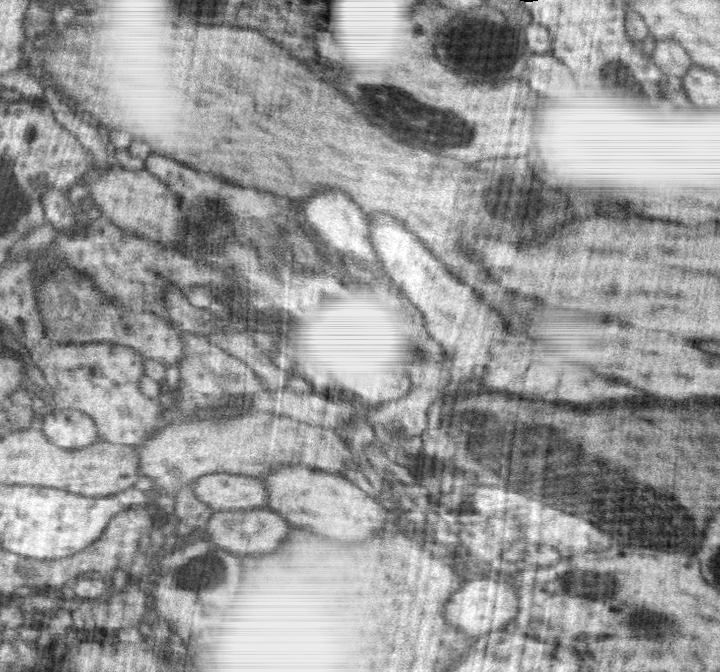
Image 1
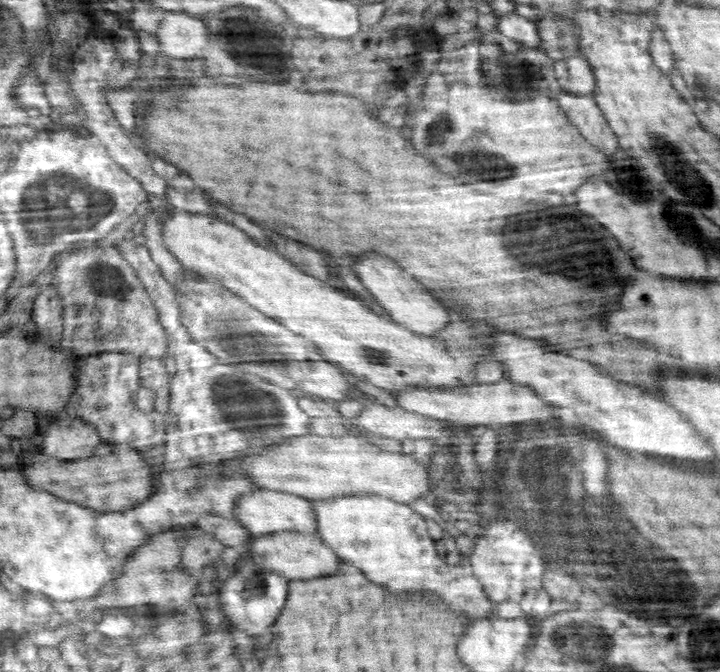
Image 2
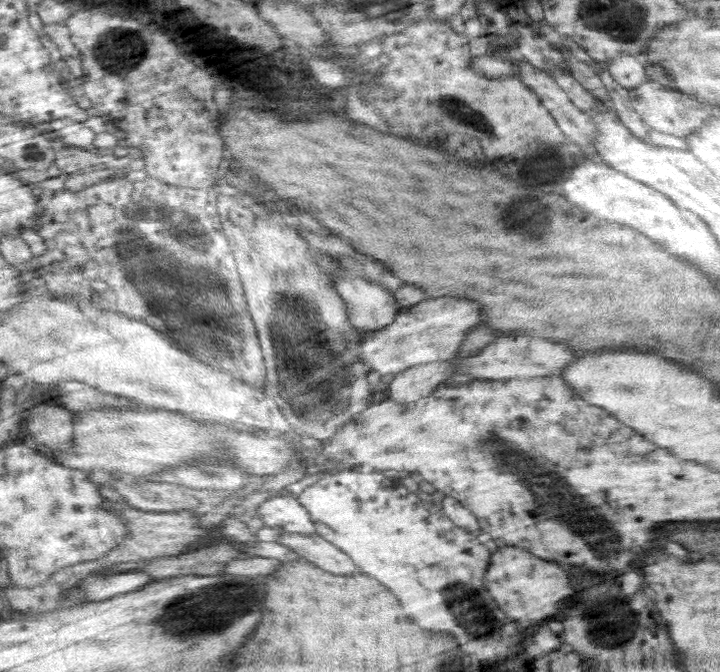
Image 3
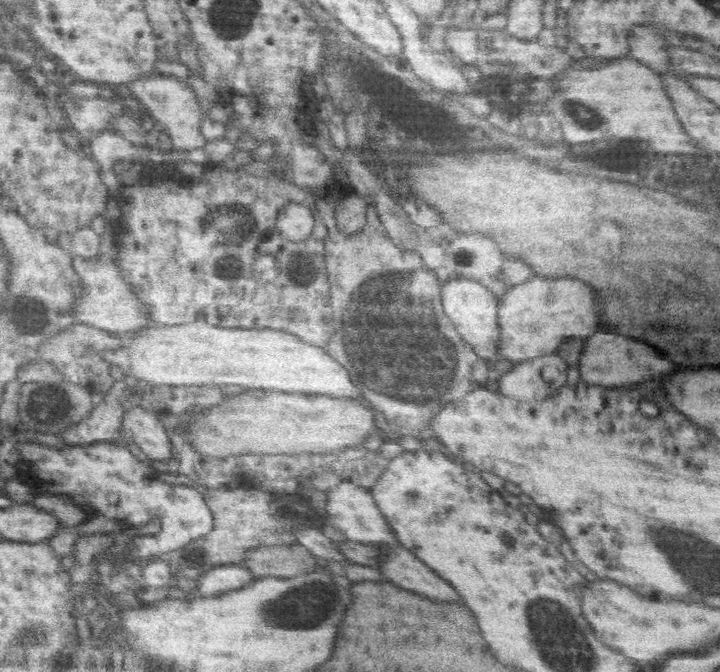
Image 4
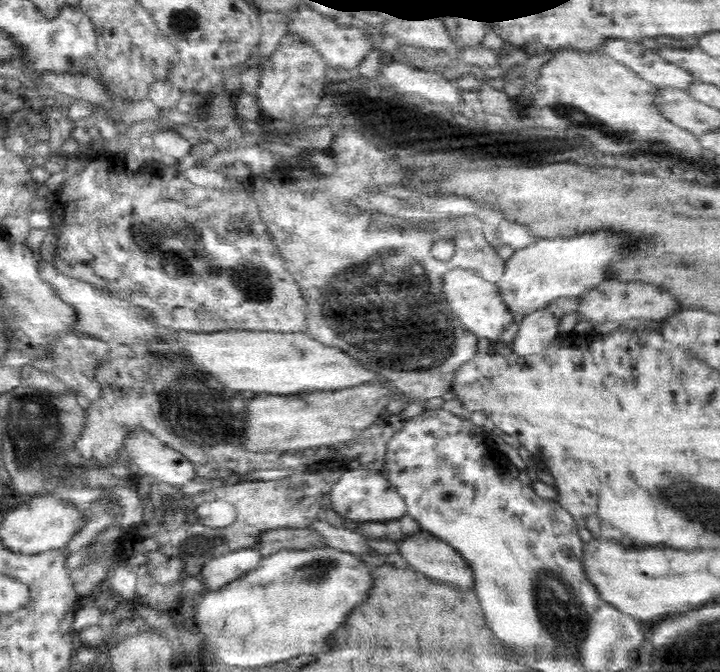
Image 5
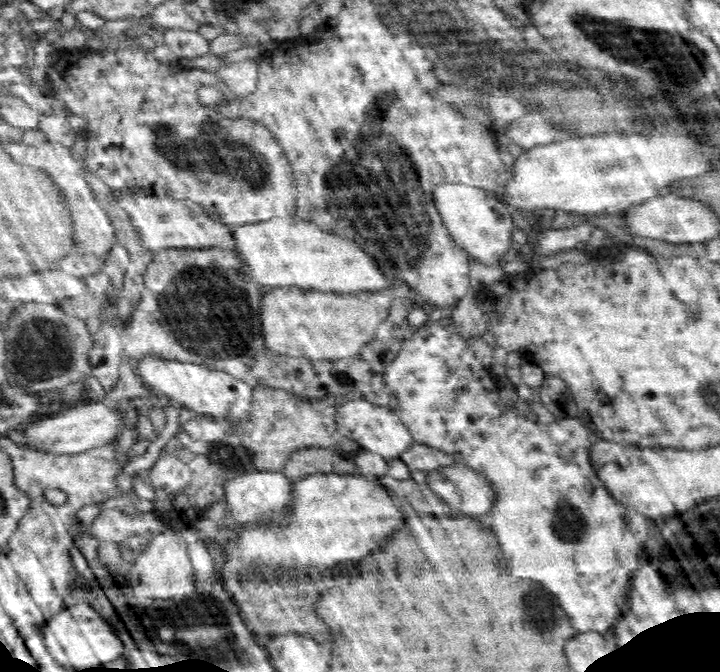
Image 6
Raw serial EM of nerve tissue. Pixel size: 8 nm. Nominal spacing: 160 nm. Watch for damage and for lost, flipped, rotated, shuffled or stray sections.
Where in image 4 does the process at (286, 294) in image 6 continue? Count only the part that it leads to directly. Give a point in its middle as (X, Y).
(259, 422)

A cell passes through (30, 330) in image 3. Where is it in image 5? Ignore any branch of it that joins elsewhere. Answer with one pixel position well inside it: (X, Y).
(277, 362)

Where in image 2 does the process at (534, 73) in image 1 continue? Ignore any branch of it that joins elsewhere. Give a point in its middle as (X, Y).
(585, 112)

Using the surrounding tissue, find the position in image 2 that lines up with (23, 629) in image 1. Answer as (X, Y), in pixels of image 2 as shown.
(31, 671)

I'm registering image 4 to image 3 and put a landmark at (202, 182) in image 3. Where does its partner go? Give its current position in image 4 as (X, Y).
(308, 197)

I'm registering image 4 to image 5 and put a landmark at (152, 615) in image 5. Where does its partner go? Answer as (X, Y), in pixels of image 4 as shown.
(164, 613)

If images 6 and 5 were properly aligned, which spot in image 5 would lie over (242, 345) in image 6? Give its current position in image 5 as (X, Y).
(241, 437)

